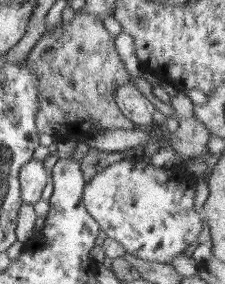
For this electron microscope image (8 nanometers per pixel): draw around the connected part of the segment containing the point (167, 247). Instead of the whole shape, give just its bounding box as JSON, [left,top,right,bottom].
[82,157,203,265]

